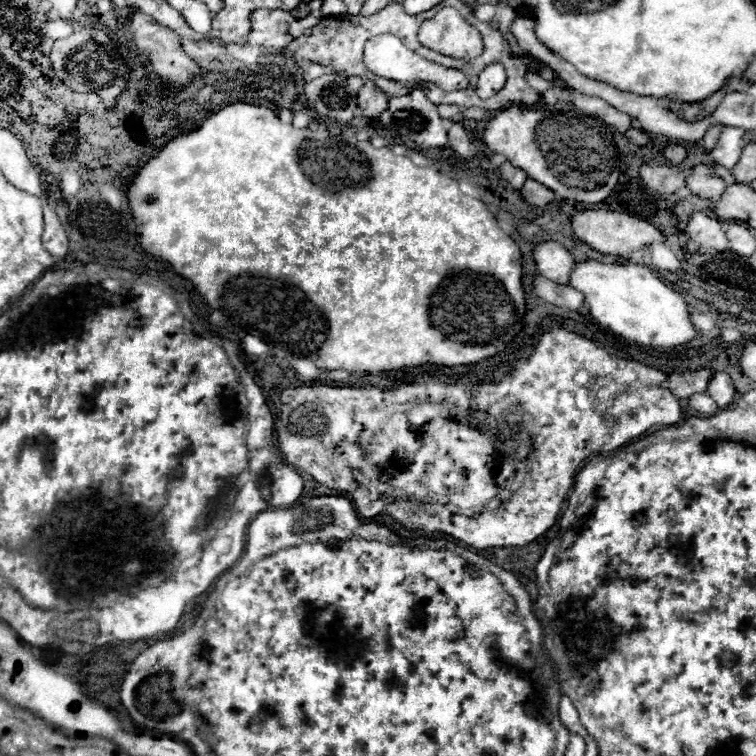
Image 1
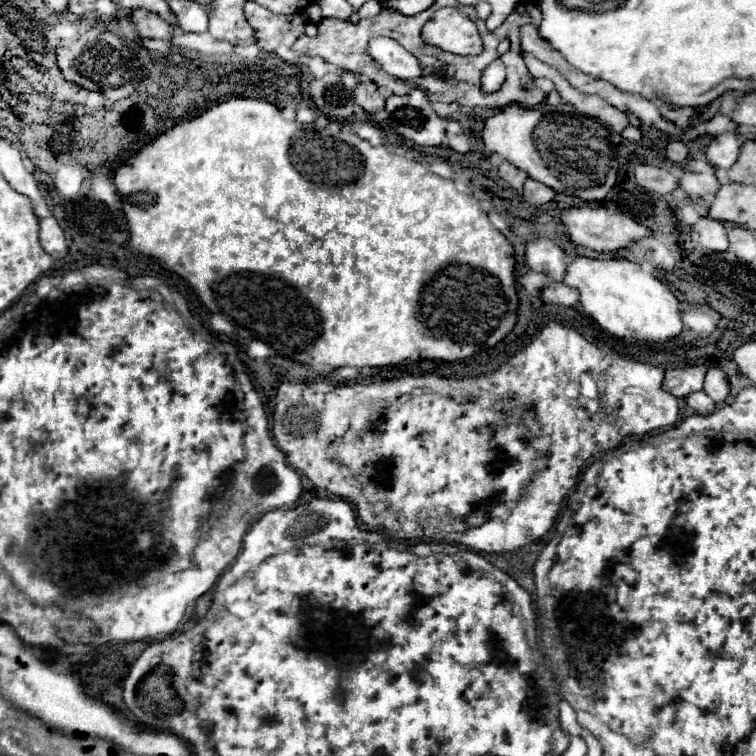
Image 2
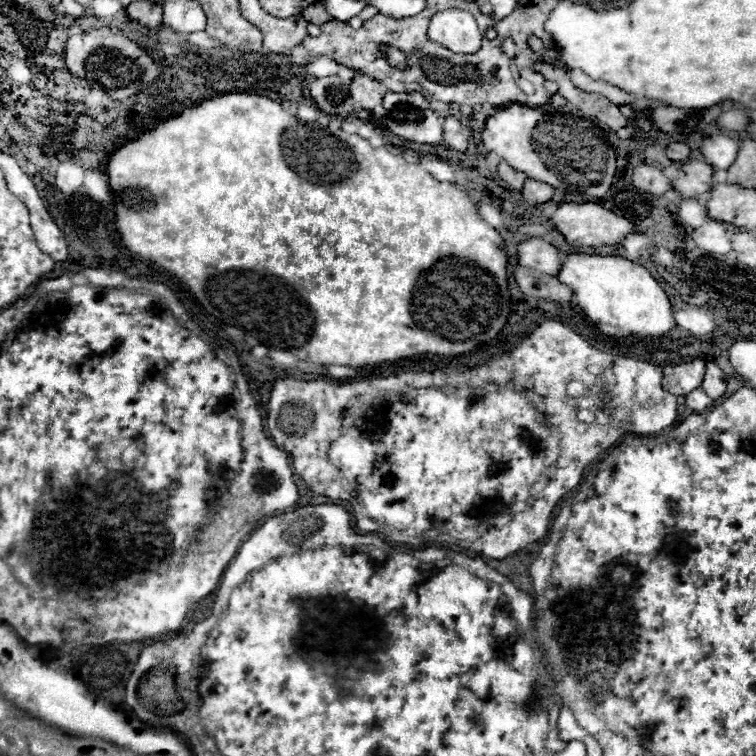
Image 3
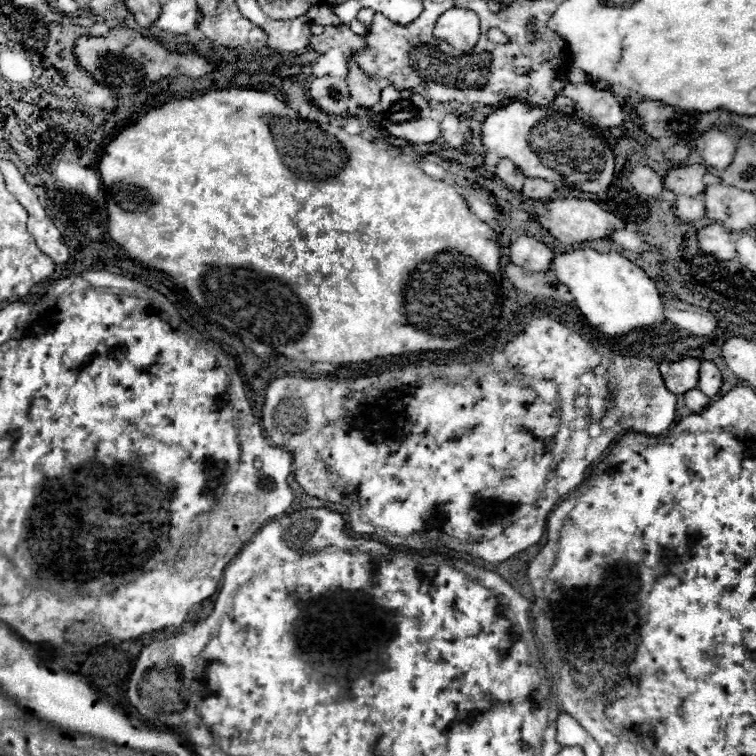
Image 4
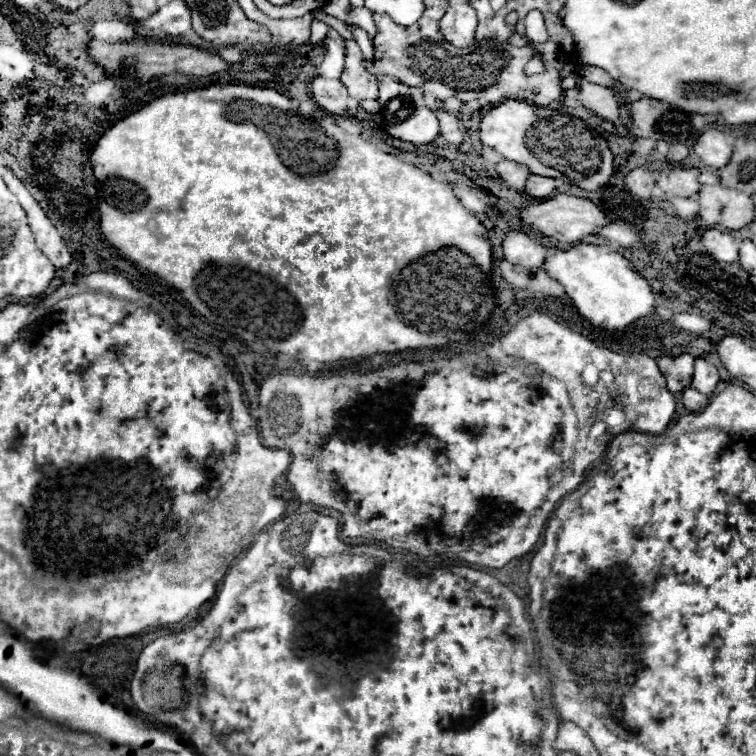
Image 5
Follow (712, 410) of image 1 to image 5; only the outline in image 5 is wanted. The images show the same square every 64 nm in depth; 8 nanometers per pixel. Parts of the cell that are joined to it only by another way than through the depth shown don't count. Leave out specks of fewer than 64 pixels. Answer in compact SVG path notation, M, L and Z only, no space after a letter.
M686 388L686 390L682 392L682 404L684 404L688 410L692 410L692 412L702 412L702 410L706 408L706 404L708 404L708 396L700 394L700 392L694 390L694 388Z

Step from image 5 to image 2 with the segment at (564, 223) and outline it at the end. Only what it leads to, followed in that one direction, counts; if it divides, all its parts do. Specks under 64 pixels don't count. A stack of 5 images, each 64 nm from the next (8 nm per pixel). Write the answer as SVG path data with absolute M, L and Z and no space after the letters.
M568 208L562 212L562 222L570 232L570 240L578 246L586 246L596 252L620 252L626 250L628 244L654 236L652 230L624 214L606 210L606 208Z

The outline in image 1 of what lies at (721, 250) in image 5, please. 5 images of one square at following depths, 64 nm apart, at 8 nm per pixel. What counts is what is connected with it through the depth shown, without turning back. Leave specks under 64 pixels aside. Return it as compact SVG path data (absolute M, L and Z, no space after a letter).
M694 210L690 214L688 226L686 226L688 236L706 246L706 248L714 248L714 250L724 250L728 240L726 240L726 232L724 232L724 224L718 222L716 218L710 218L706 212L702 210Z

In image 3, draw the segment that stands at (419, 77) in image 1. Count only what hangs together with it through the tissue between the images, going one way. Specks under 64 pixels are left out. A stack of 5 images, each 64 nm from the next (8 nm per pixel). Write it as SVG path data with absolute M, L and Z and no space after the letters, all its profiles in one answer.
M380 44L380 50L386 54L386 60L392 64L392 66L396 66L396 68L406 68L406 56L402 54L402 50L398 50L396 46L384 46L384 44Z

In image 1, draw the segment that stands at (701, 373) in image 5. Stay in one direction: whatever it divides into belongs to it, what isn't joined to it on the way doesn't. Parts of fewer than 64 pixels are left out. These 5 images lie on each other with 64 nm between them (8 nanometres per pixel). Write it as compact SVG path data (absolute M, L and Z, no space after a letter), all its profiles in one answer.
M716 372L714 378L710 380L706 392L714 398L714 402L718 402L720 408L726 408L726 406L732 404L734 394L736 394L736 388L734 388L734 382L732 382L732 378L728 374Z

